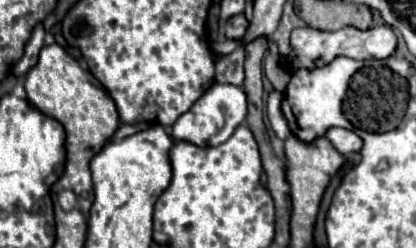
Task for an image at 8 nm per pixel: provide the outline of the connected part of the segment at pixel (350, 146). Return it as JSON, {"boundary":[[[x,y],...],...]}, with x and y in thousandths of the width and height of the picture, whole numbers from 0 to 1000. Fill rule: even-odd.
{"boundary":[[[796,512],[781,552],[796,569],[796,585],[820,617],[820,625],[834,625],[834,617],[853,617],[853,609],[868,609],[868,585],[873,569],[839,520],[820,520],[820,512]]]}

